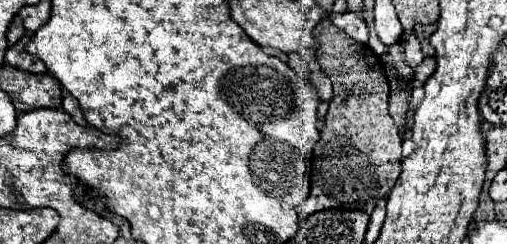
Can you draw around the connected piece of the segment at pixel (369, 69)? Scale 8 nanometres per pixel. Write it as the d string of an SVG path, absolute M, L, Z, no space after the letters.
M329 18L321 22L315 30L319 36L319 48L317 48L317 62L321 70L329 76L333 82L333 94L335 98L329 102L329 112L325 116L325 126L321 130L321 138L315 144L313 150L313 184L311 192L305 198L305 202L297 208L299 222L303 222L307 216L329 210L329 208L349 208L349 210L361 210L371 214L377 200L385 198L395 180L401 172L401 138L399 130L393 124L393 118L387 112L387 100L389 100L389 82L385 76L385 68L381 58L375 56L375 52L367 44L355 42L351 36L347 36L343 30L339 30Z

